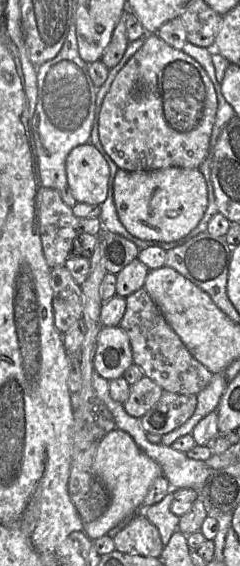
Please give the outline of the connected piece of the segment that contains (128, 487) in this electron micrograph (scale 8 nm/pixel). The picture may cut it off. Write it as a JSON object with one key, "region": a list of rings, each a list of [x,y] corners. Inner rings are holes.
{"region":[[[118,428],[109,432],[98,445],[93,473],[104,485],[109,495],[109,505],[105,513],[92,522],[84,522],[85,533],[91,540],[107,535],[131,513],[139,513],[144,498],[153,481],[162,475],[160,465],[144,453],[127,432]]]}

